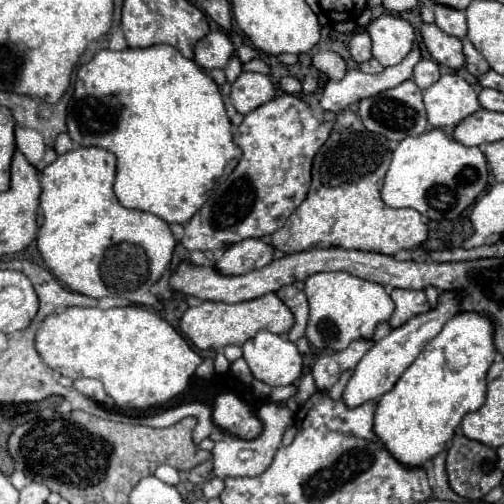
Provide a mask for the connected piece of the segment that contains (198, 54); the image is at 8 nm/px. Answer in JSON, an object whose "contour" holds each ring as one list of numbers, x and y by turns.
{"contour":[[213,31,195,43,195,63,205,69,223,69,233,53,233,45,223,31]]}

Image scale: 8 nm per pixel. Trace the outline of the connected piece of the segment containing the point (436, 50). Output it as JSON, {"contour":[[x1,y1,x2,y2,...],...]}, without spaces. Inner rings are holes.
{"contour":[[421,25,421,35,423,41,431,53,431,57,439,63,445,65,453,71,465,67,465,55,463,55,463,45,457,37,451,37,443,33,437,25]]}

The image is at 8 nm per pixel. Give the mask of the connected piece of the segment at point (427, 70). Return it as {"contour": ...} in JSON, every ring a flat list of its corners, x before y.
{"contour":[[421,59,421,61,415,65,413,81,415,81,421,89,431,87,439,77,441,77,441,71,439,71,439,65,437,65,435,61,431,61,431,59]]}

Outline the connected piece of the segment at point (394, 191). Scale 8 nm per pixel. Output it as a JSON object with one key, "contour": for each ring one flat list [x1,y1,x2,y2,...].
{"contour":[[441,129,407,137,393,151,381,199,389,207,409,207,431,221,457,219,487,185,487,159,479,147,465,147]]}

